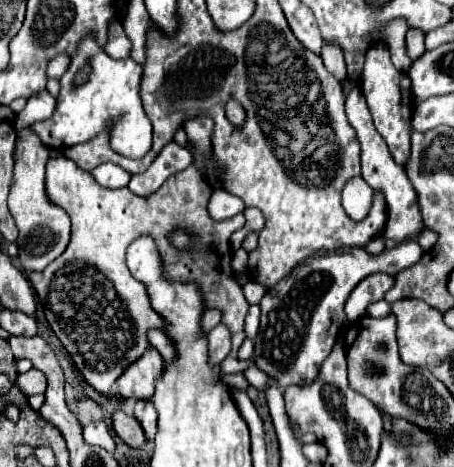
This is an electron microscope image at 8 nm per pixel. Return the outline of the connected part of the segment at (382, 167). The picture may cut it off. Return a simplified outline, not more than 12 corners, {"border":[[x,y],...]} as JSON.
{"border":[[357,87],[347,117],[361,143],[361,176],[385,197],[383,239],[423,229],[415,189],[377,133]]}

